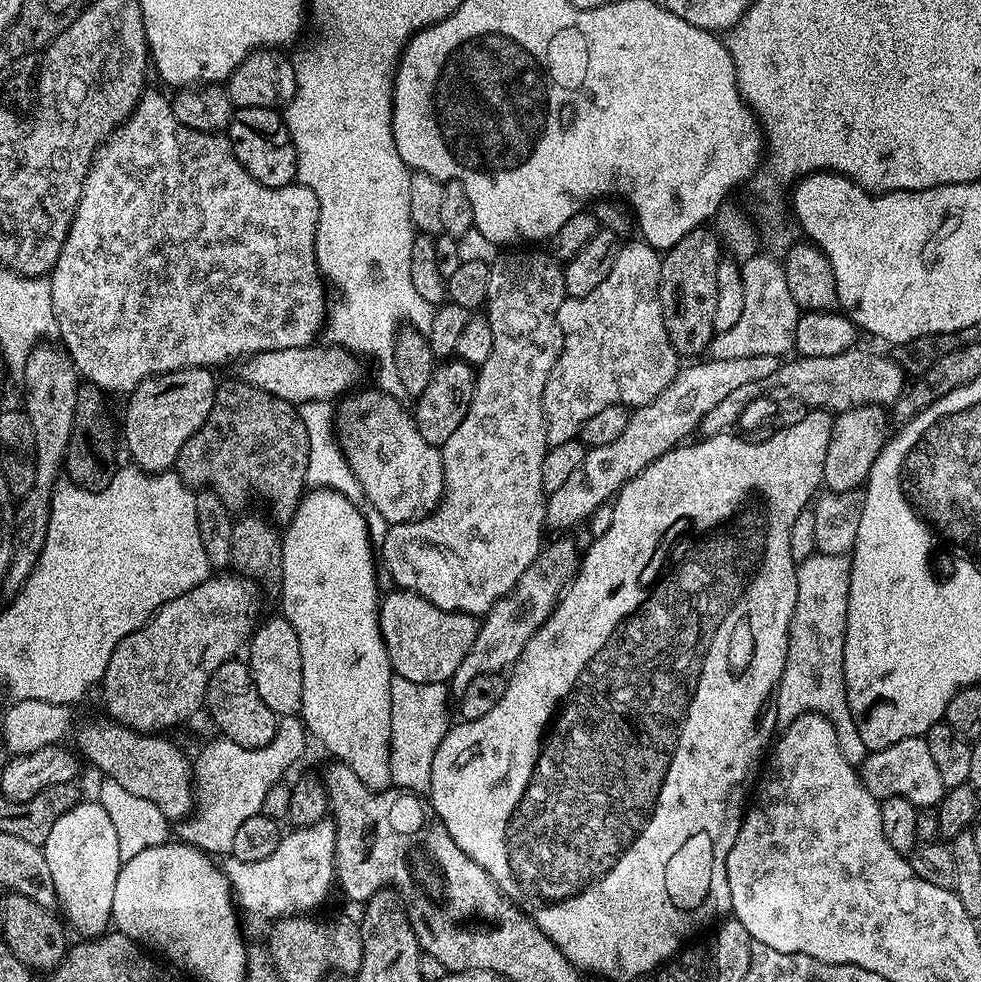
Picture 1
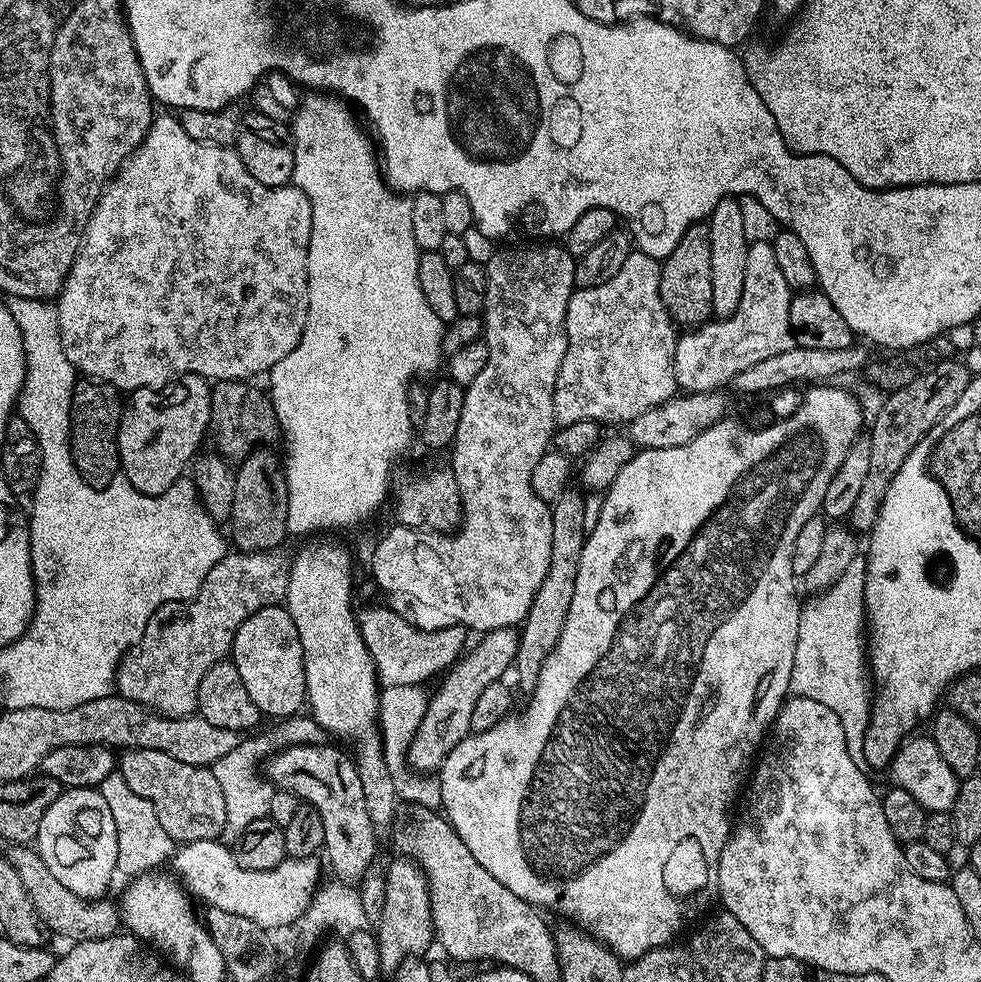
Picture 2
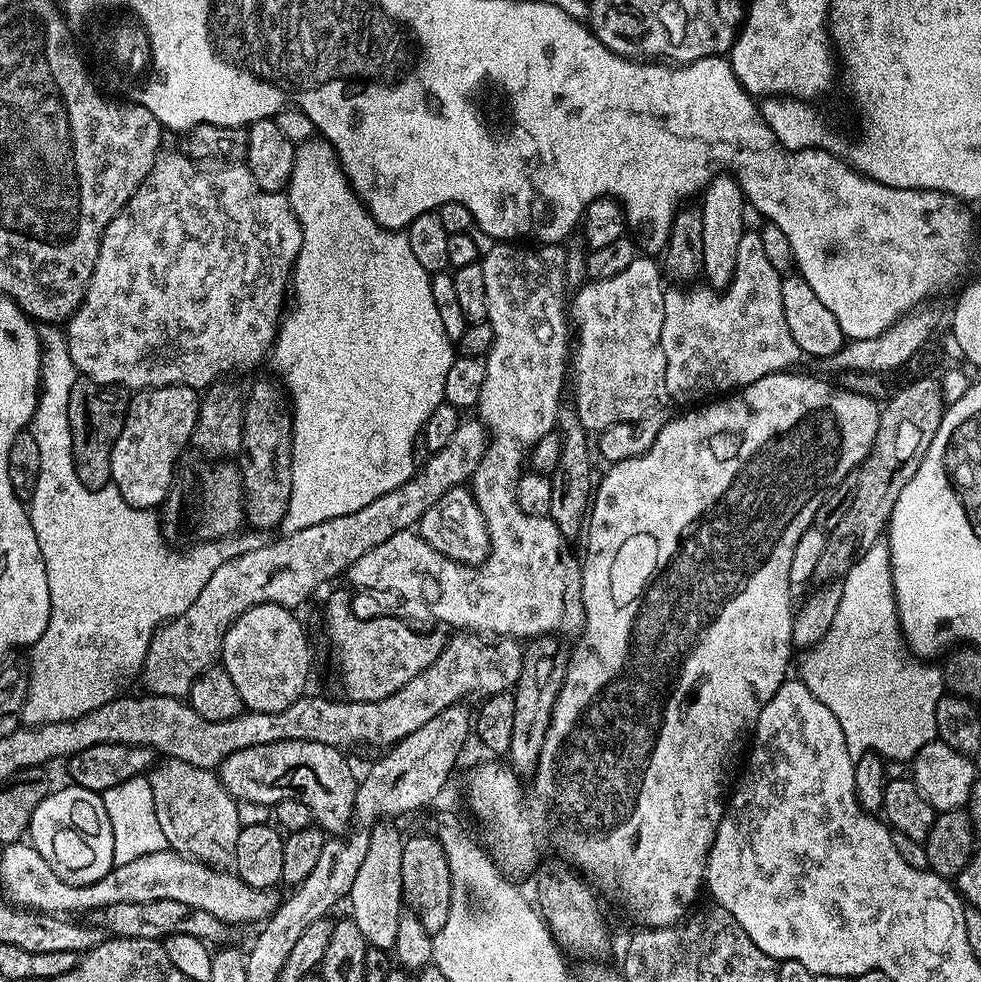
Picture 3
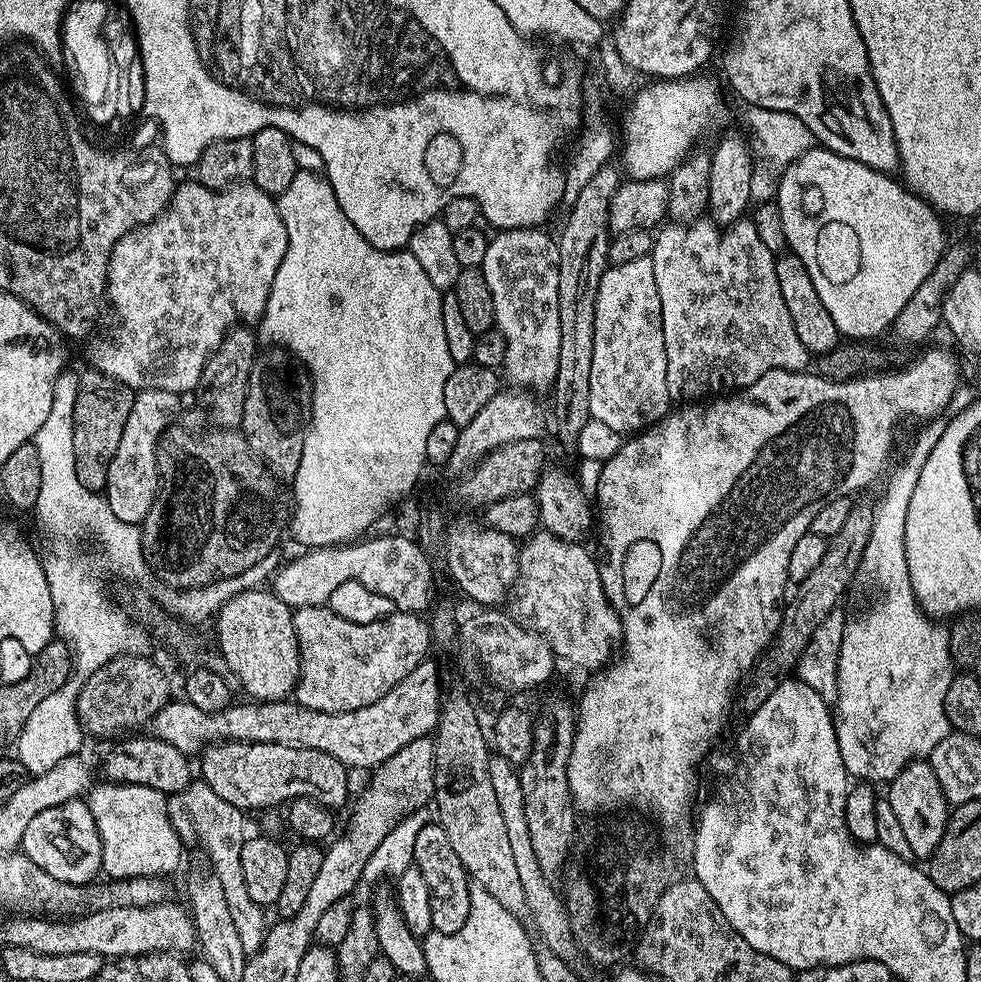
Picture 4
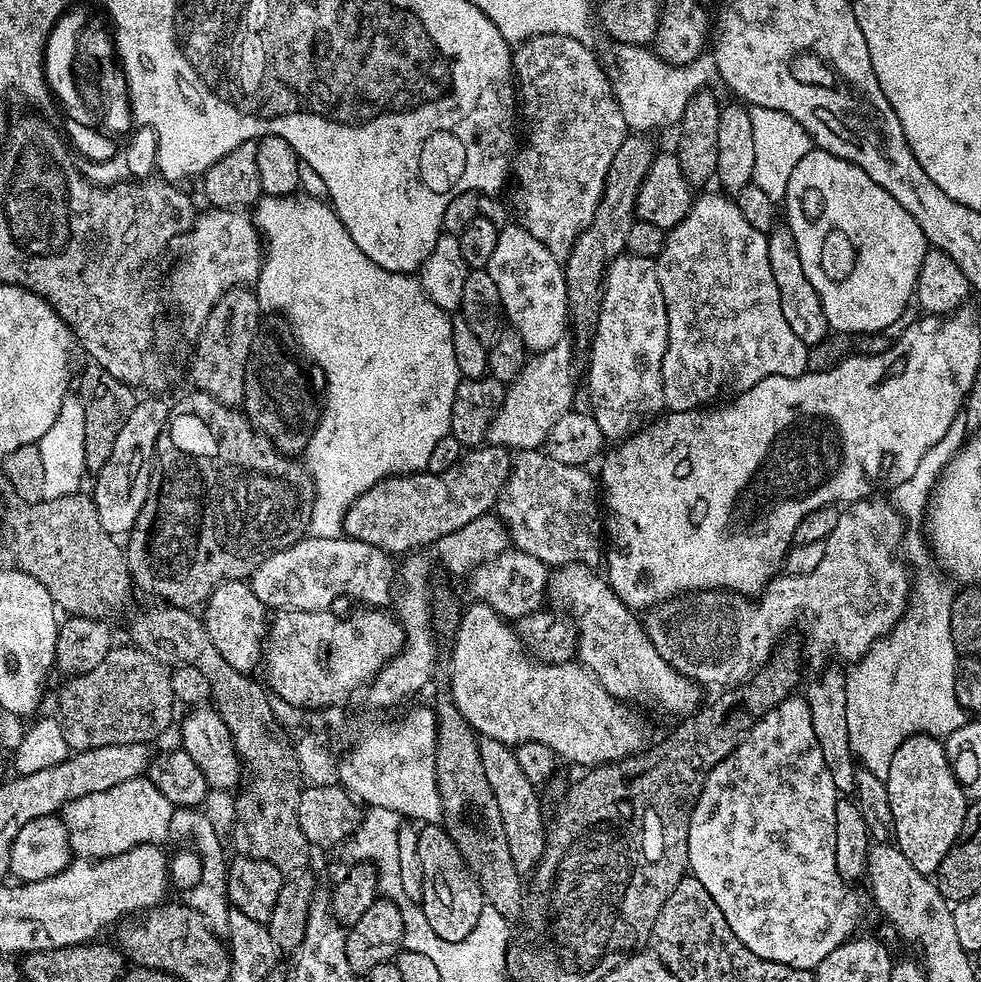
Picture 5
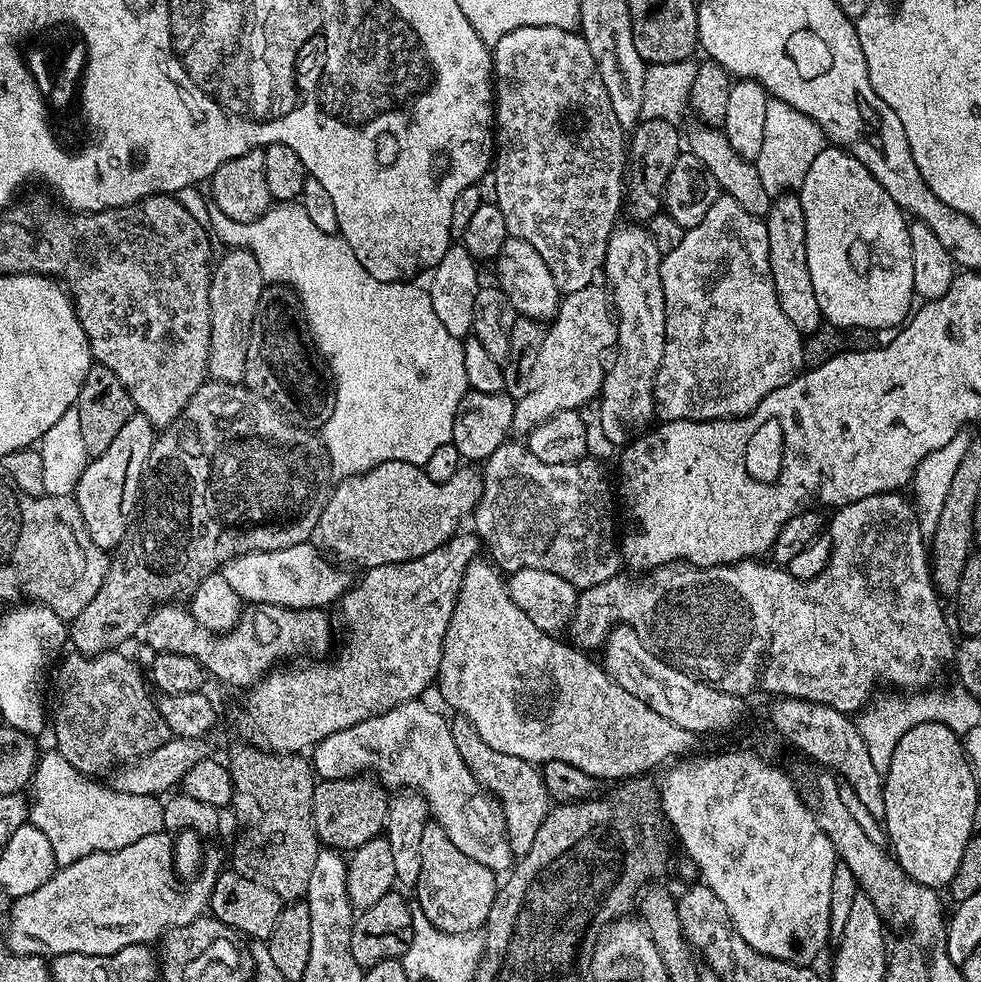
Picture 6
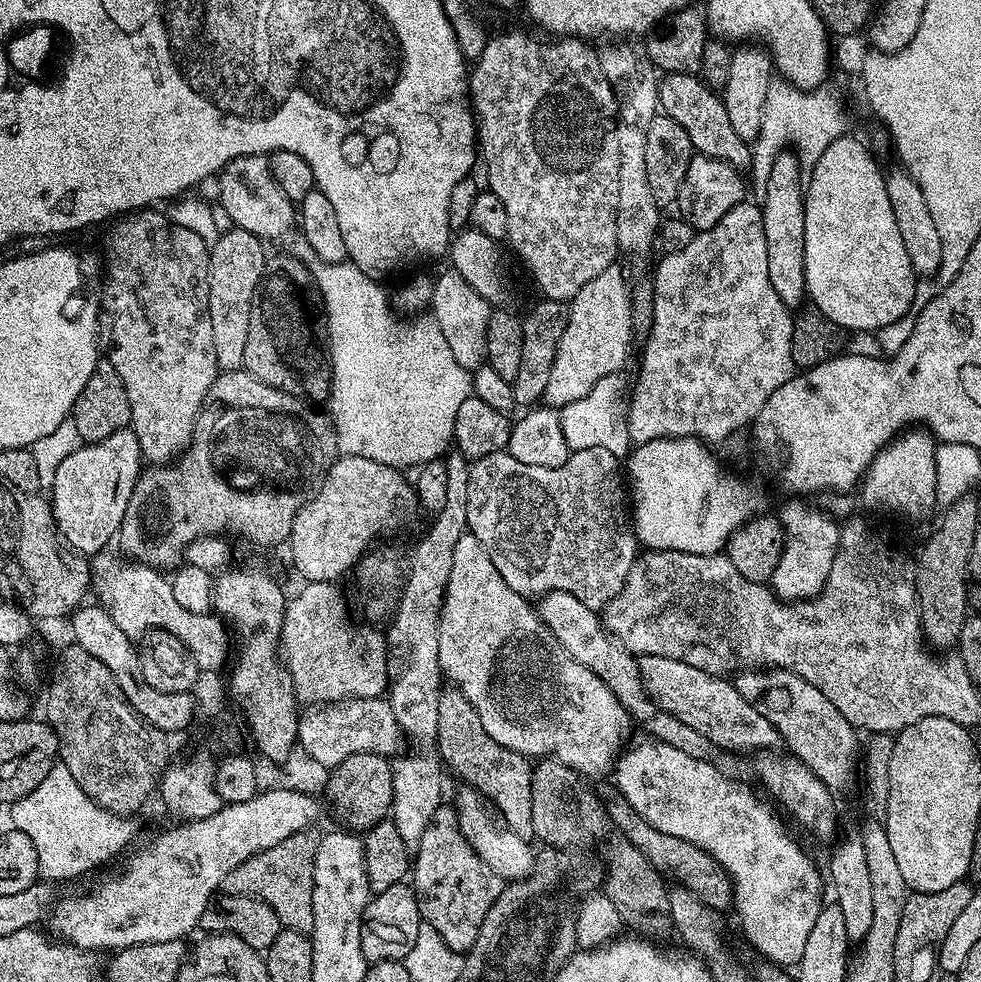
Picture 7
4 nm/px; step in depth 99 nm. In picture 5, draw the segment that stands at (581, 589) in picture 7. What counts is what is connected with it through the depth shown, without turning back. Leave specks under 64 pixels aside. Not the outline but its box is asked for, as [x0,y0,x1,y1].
[495,451,602,566]

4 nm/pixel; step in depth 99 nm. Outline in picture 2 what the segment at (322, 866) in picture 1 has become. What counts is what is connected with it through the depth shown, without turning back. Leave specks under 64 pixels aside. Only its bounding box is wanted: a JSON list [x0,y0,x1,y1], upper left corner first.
[171,839,322,929]

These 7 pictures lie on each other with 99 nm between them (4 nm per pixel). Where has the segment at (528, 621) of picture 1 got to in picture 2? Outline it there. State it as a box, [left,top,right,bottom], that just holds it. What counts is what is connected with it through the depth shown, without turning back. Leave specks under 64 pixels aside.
[408,628,520,774]

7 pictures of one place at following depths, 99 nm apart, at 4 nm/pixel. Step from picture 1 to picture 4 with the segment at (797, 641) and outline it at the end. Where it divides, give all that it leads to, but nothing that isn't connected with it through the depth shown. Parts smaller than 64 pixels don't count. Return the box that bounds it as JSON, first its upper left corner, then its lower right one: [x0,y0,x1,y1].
[834,455,954,782]

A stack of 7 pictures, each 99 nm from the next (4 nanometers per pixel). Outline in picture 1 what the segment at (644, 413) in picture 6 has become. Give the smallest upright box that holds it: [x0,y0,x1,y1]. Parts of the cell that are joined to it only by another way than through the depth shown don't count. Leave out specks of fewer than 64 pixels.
[542,238,678,445]

